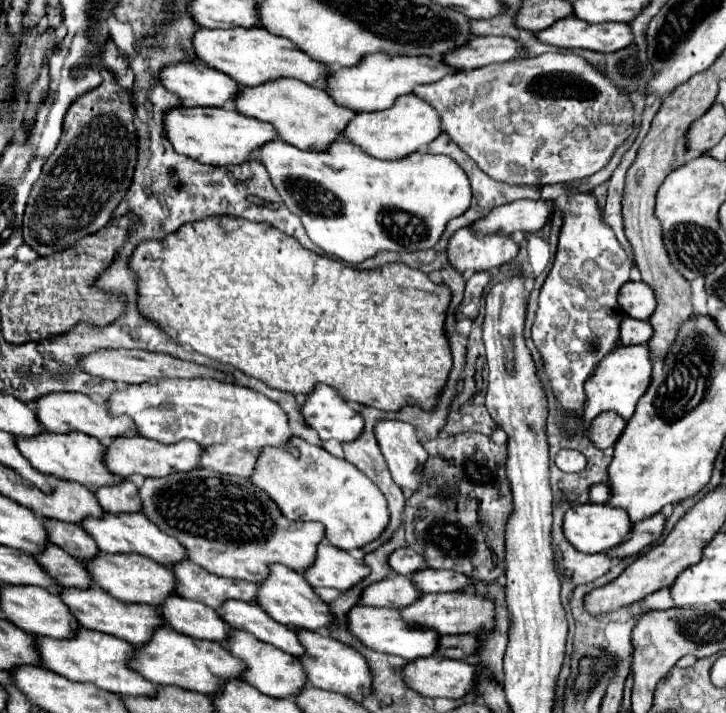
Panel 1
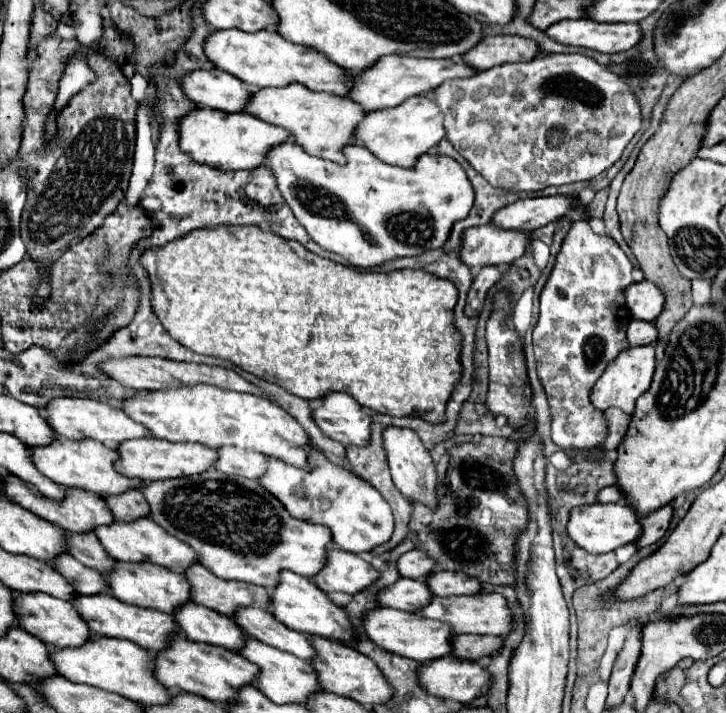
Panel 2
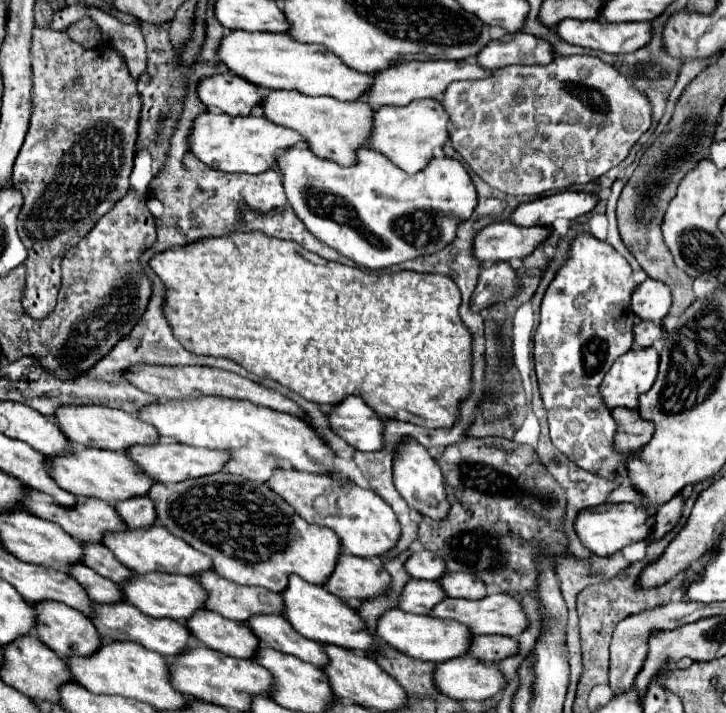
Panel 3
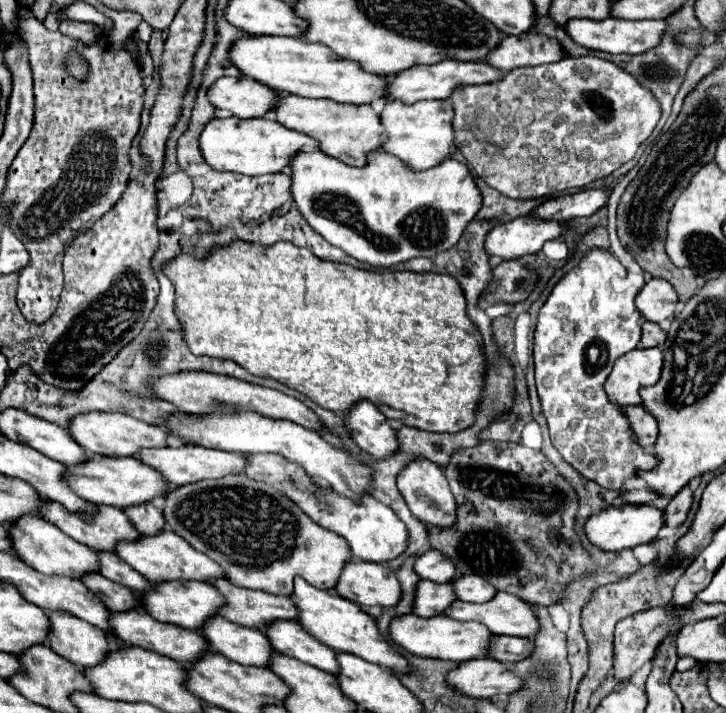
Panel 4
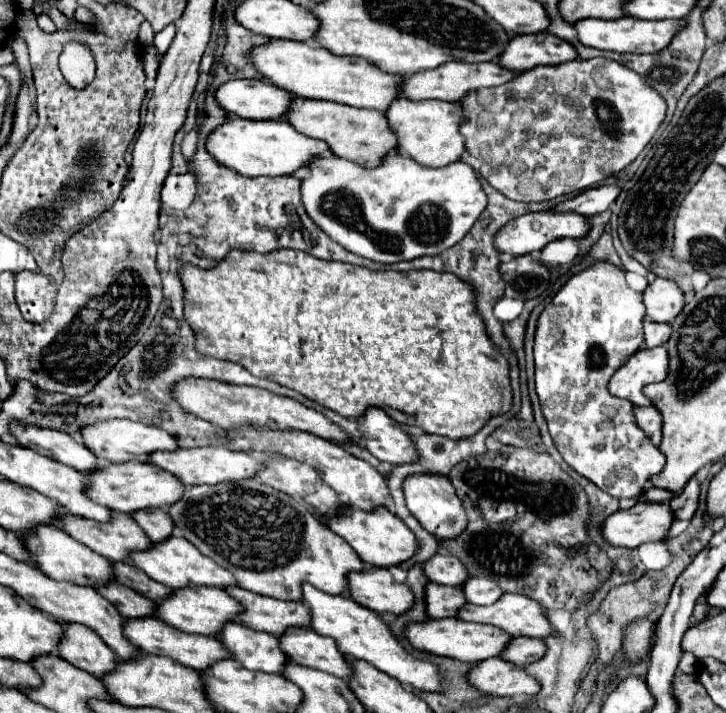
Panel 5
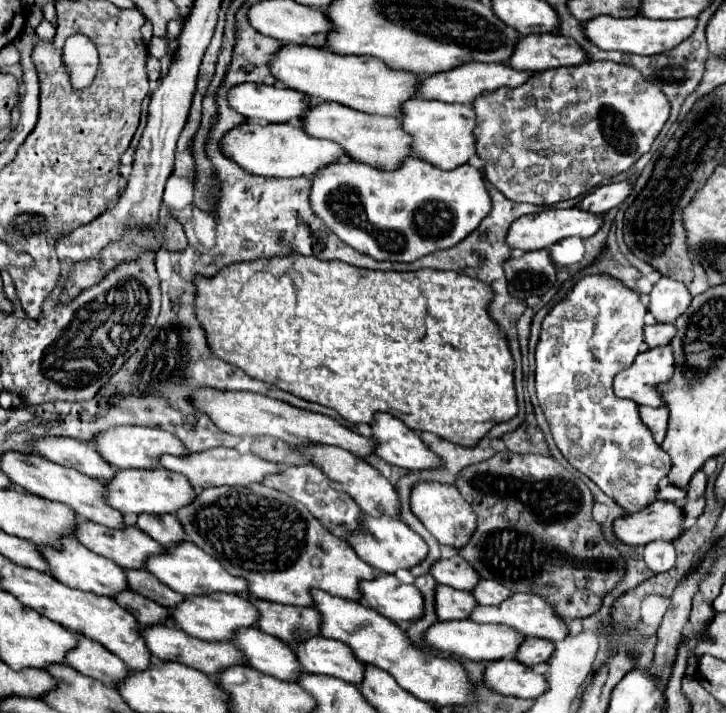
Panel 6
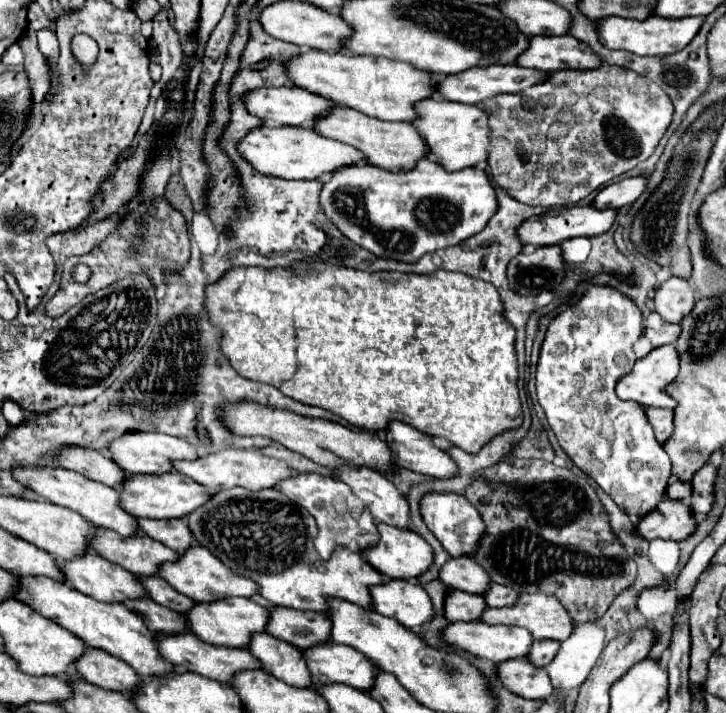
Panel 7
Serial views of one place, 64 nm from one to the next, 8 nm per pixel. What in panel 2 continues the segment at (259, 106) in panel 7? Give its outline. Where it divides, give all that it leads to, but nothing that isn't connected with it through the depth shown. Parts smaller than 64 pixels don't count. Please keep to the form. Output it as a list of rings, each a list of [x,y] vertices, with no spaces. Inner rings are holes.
[[[218,68],[186,72],[180,78],[180,88],[198,108],[222,112],[244,110],[252,94],[252,90],[236,80],[236,76]]]

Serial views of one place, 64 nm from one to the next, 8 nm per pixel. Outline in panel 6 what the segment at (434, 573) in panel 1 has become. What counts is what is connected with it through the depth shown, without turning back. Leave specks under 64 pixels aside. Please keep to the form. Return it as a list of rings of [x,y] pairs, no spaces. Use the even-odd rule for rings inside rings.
[[[482,578],[482,580],[472,588],[472,596],[476,598],[478,604],[492,604],[492,606],[496,606],[496,604],[500,604],[502,600],[506,600],[506,598],[510,596],[510,592],[508,592],[502,584],[498,584],[496,580],[486,580],[486,578]]]

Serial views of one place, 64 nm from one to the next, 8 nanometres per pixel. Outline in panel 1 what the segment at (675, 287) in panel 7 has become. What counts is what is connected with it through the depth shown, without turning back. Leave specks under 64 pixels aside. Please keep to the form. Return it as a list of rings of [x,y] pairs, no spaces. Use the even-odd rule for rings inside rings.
[[[626,282],[618,292],[618,304],[628,316],[648,320],[656,308],[656,298],[644,282]]]

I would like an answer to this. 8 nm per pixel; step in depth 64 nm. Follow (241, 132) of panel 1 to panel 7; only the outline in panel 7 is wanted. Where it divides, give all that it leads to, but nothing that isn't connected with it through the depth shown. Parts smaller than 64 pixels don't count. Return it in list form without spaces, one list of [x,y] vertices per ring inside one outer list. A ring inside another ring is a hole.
[[[260,126],[252,128],[240,142],[238,142],[238,154],[252,164],[260,174],[266,176],[276,176],[276,178],[286,178],[286,180],[314,180],[322,174],[330,174],[336,168],[348,166],[362,162],[364,156],[342,142],[324,138],[316,134],[314,130],[306,130],[300,126]]]

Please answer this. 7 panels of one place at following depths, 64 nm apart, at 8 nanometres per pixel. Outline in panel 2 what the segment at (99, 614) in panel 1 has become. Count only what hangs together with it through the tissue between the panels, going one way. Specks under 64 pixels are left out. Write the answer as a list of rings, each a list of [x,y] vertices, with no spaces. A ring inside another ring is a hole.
[[[76,594],[72,598],[72,606],[78,610],[82,620],[88,624],[88,628],[98,634],[98,636],[112,636],[112,638],[126,638],[132,640],[134,644],[146,648],[146,650],[160,650],[166,646],[168,634],[176,634],[178,628],[174,624],[174,618],[170,614],[164,614],[154,608],[142,608],[134,604],[124,604],[116,600],[110,594],[94,594],[94,596],[84,596]]]

